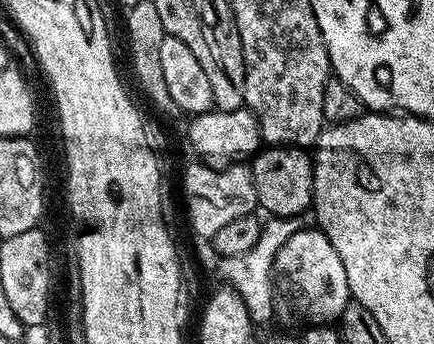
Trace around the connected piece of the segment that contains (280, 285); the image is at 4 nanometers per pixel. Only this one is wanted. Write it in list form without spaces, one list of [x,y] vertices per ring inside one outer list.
[[[299,230],[283,242],[273,263],[275,281],[275,316],[281,320],[302,320],[302,325],[333,324],[340,321],[343,310],[351,303],[347,270],[335,254],[335,246],[319,230]]]

